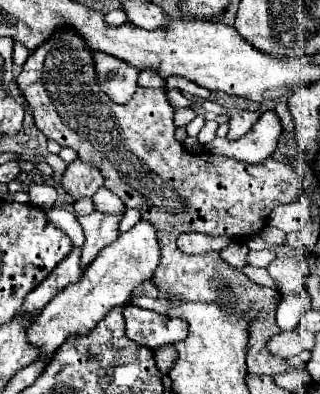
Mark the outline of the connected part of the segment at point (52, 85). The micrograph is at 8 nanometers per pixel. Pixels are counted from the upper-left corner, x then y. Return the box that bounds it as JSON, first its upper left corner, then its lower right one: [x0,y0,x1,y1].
[16,28,302,376]

